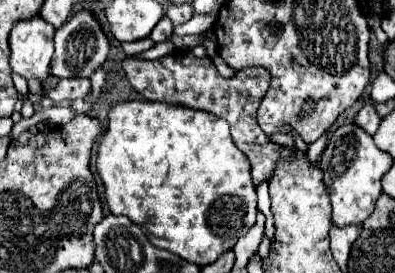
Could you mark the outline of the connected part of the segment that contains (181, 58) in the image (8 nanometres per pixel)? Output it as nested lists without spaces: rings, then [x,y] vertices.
[[[176,50],[158,60],[126,58],[122,66],[124,66],[126,78],[132,84],[132,88],[138,90],[146,100],[196,108],[196,110],[210,112],[218,118],[224,118],[230,124],[234,144],[250,160],[254,186],[258,186],[262,180],[270,180],[270,176],[276,168],[276,162],[280,158],[290,156],[290,150],[286,150],[278,144],[272,144],[256,122],[256,110],[258,110],[258,106],[268,90],[268,82],[270,82],[268,72],[264,68],[246,68],[246,70],[238,72],[234,78],[224,80],[212,66],[210,58],[196,58],[192,52],[184,52],[184,50]]]

